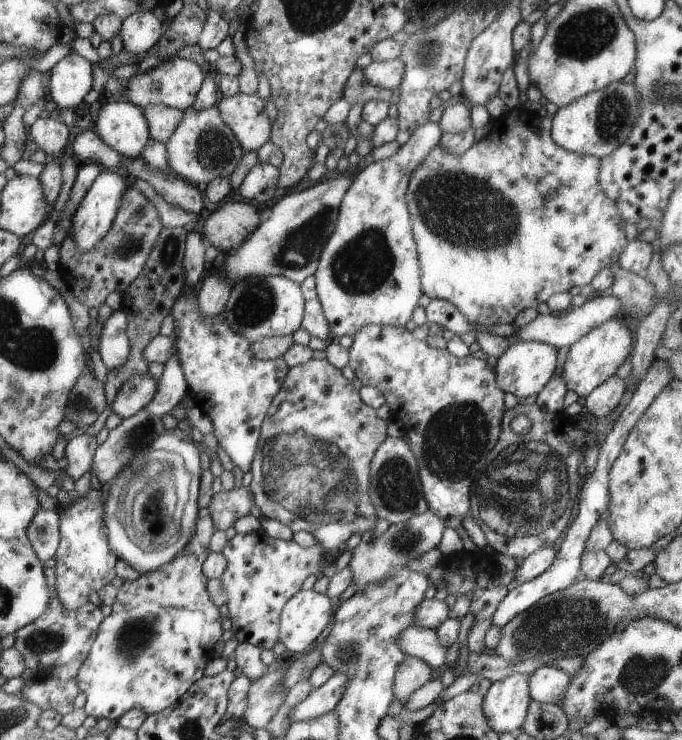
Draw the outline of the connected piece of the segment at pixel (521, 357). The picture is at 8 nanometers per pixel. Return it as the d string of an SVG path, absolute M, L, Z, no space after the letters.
M518 341L511 344L500 355L500 358L497 358L496 386L503 393L510 392L517 398L528 398L532 394L537 395L548 384L550 378L556 374L559 351L559 348L538 341Z

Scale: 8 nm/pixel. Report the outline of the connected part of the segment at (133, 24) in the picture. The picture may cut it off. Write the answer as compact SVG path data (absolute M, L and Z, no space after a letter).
M142 8L129 14L123 19L119 34L124 51L130 54L145 54L163 34L158 12Z

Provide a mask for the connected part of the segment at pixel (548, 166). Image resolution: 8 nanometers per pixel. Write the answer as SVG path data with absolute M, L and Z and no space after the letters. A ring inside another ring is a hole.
M516 107L507 110L500 118L492 120L491 133L474 143L464 154L452 154L444 146L436 145L434 150L426 156L424 162L410 176L410 184L406 190L406 204L411 214L414 242L418 250L418 258L421 274L421 286L424 294L431 299L444 299L450 301L464 318L473 325L494 326L496 324L512 324L514 319L526 308L538 308L542 302L549 302L555 294L566 292L574 286L586 286L591 284L594 275L602 268L618 263L624 246L628 244L625 221L620 218L618 208L608 196L600 190L598 173L601 159L592 155L571 153L555 144L551 137L553 118L550 115L538 116L532 111ZM554 174L561 183L556 196L543 196L537 189L537 184L544 176Z

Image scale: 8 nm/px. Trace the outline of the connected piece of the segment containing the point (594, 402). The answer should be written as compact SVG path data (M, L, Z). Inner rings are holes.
M614 374L581 400L581 403L586 406L586 412L590 412L592 416L604 418L618 406L626 387L627 384Z

